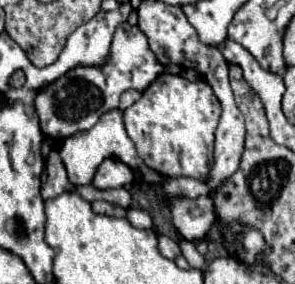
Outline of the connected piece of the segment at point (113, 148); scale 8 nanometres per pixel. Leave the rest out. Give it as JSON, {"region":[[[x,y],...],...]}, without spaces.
{"region":[[[110,110],[106,114],[100,116],[98,124],[92,126],[90,130],[86,132],[76,132],[68,138],[62,140],[62,146],[60,146],[60,158],[68,170],[68,178],[72,184],[76,186],[84,186],[84,184],[90,184],[94,174],[96,174],[96,168],[100,166],[100,162],[104,162],[106,158],[116,158],[120,162],[124,162],[128,168],[132,168],[134,172],[138,172],[142,176],[144,182],[148,184],[162,184],[162,176],[148,168],[136,154],[136,148],[134,148],[134,142],[128,138],[126,130],[124,130],[124,122],[122,122],[122,112],[120,110]]]}

